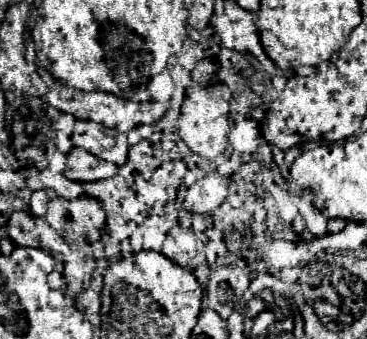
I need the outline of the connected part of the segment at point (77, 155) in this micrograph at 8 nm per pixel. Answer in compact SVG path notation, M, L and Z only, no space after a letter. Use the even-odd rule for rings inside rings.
M73 149L67 155L67 167L65 167L65 177L69 181L85 183L85 181L97 181L97 179L107 179L115 175L117 167L113 163L107 163L83 149Z

